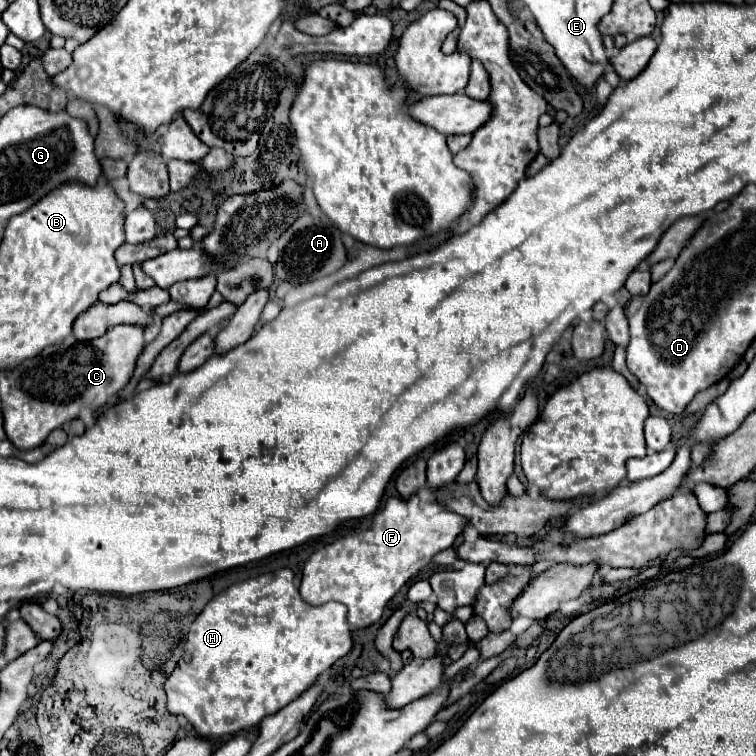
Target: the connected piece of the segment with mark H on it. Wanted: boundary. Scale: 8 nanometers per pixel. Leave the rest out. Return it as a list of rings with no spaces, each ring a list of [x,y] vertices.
[[[278,569],[274,573],[230,585],[222,593],[214,595],[190,625],[184,655],[164,685],[168,711],[184,715],[202,737],[216,739],[224,733],[236,735],[258,725],[264,717],[274,715],[292,703],[292,699],[298,699],[324,671],[344,657],[350,647],[352,637],[346,621],[346,607],[336,601],[328,601],[318,607],[304,603],[290,569]]]

